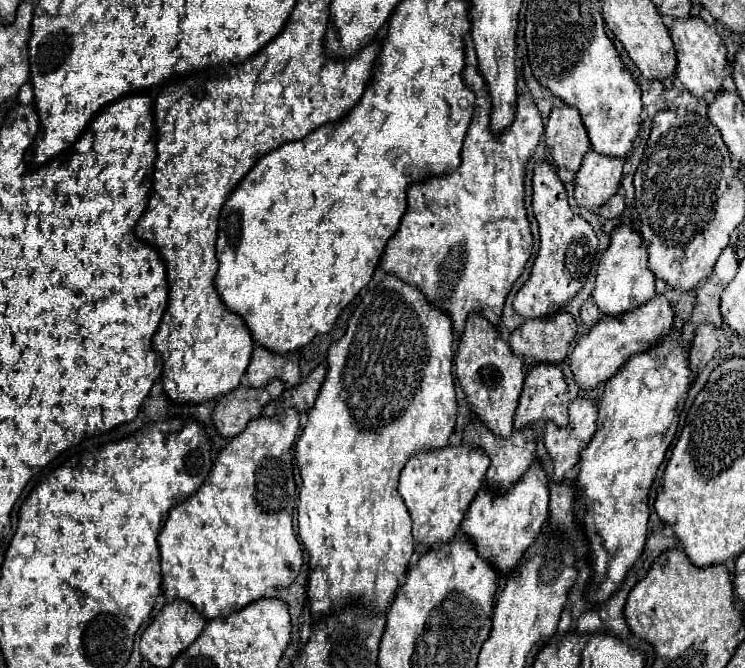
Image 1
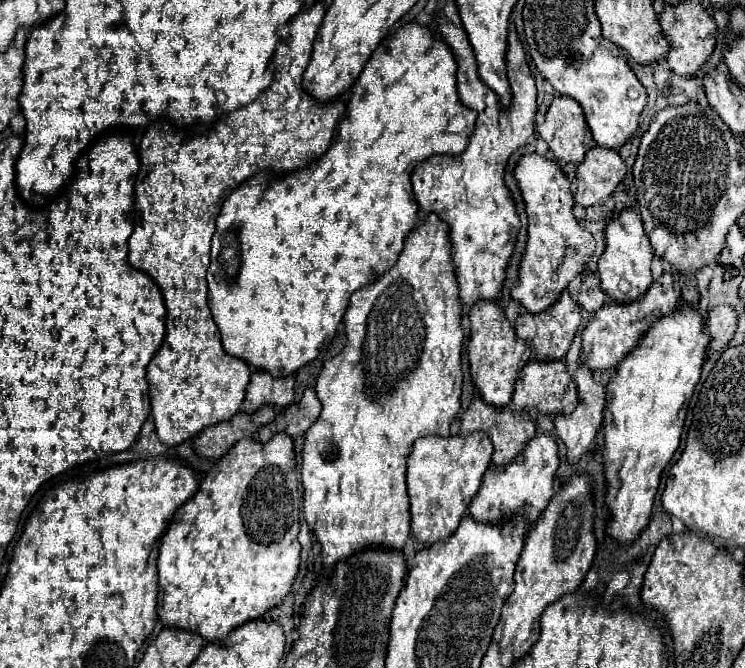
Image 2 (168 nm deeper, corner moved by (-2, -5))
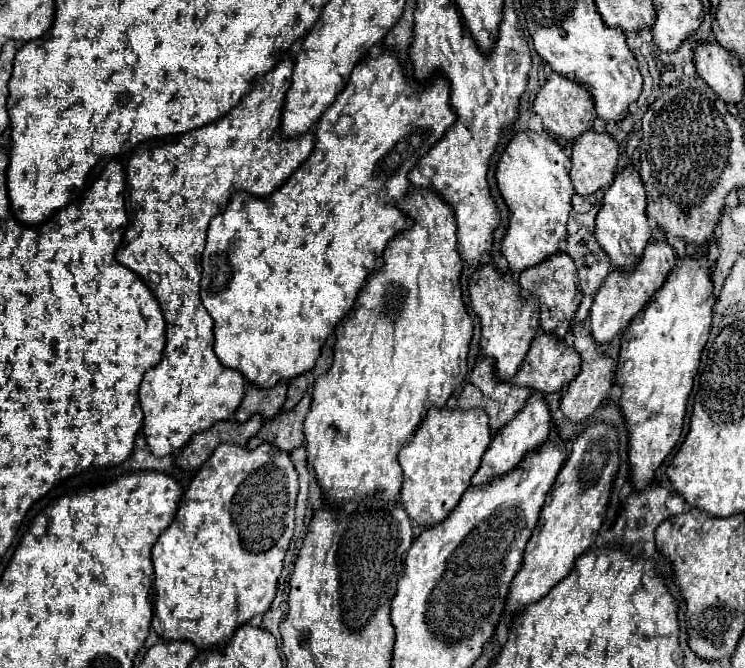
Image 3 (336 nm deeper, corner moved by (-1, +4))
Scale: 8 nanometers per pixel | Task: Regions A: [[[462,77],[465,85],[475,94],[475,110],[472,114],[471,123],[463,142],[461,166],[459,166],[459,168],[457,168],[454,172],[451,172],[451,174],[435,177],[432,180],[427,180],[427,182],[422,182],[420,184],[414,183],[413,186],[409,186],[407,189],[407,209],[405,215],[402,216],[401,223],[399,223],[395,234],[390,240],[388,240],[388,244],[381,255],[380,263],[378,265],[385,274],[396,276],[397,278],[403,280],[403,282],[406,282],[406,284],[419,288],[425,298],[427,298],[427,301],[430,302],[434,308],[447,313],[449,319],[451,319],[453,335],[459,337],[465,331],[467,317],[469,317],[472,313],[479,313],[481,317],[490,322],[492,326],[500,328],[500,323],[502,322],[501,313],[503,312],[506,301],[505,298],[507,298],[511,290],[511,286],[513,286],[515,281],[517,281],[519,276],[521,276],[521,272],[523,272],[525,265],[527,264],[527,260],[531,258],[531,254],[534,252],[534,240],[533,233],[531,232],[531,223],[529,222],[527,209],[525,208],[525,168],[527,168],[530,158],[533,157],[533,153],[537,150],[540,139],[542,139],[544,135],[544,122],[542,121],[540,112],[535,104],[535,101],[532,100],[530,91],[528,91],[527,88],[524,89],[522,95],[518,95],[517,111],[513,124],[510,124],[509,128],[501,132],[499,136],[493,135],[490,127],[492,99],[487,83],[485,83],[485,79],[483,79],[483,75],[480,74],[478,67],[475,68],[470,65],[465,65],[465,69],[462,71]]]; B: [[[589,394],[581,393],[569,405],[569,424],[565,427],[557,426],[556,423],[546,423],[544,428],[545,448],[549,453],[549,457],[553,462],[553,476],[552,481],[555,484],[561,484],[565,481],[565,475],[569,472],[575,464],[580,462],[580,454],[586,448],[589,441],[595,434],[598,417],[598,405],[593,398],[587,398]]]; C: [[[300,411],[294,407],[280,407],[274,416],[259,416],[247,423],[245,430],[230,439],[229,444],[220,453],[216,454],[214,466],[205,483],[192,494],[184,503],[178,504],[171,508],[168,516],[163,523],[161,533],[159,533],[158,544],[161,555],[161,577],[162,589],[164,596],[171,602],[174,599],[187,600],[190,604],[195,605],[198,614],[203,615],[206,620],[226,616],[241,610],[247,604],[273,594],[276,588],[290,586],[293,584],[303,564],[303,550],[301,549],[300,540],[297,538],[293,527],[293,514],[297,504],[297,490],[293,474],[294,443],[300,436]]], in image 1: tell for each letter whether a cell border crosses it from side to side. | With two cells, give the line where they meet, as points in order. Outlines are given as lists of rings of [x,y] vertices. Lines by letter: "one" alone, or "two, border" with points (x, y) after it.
A: one
B: one
C: one

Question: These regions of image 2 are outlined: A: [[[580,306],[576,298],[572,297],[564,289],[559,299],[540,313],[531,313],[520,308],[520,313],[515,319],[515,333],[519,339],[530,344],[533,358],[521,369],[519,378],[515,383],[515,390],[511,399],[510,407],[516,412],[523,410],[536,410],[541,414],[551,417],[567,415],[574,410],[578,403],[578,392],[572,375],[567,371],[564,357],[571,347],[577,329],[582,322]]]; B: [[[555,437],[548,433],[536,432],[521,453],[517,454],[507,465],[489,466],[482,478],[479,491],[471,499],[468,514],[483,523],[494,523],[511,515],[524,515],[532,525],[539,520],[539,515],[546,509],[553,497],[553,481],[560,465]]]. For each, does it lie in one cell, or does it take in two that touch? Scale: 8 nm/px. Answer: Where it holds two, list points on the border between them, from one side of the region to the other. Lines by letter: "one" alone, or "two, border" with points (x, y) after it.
A: two, border (533, 357), (542, 360), (552, 360), (554, 358), (563, 360)
B: one

